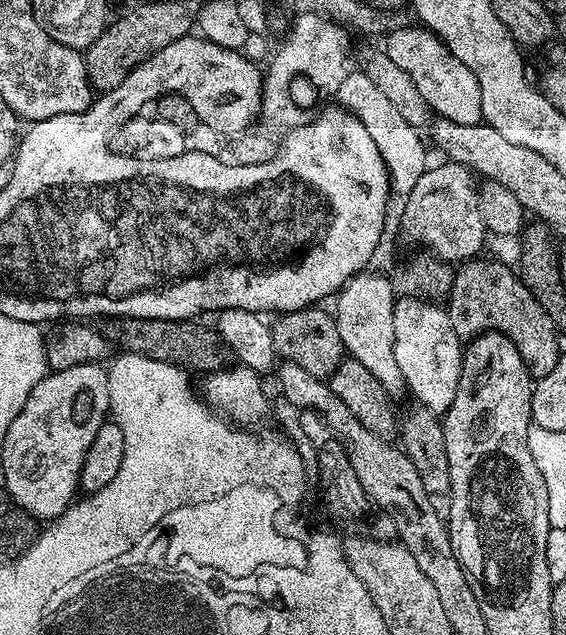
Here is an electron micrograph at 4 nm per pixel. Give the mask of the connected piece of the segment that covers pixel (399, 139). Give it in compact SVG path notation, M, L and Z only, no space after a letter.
M349 71L347 78L334 96L335 99L340 99L337 100L339 107L347 108L352 115L364 123L370 138L374 138L374 142L380 148L385 164L394 166L395 187L397 184L401 188L401 193L409 192L429 163L419 138L412 133L415 132L413 125L406 123L402 114L398 114L394 106L390 106L390 100L386 98L386 94L382 94L382 90L378 90L378 86L374 86L374 82L370 82L370 78L366 78L366 74L362 71Z

